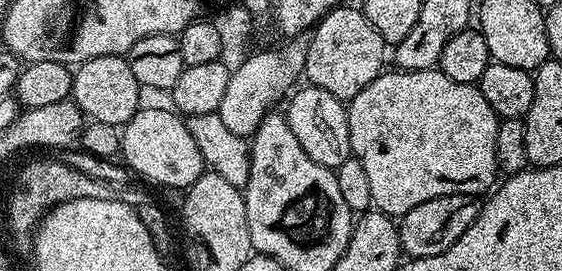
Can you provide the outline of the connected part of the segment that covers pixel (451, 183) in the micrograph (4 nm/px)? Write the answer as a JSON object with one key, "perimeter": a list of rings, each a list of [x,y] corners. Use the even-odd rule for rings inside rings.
{"perimeter":[[[437,67],[392,72],[382,72],[347,105],[349,147],[352,156],[363,163],[363,172],[371,186],[372,208],[399,219],[411,211],[411,207],[419,207],[419,203],[427,203],[427,199],[439,199],[439,195],[481,195],[492,190],[499,177],[495,159],[499,118],[491,103],[483,99],[480,88],[476,84],[455,83]]]}

